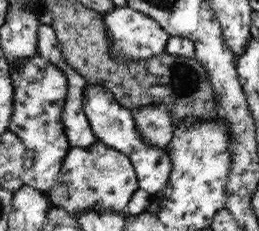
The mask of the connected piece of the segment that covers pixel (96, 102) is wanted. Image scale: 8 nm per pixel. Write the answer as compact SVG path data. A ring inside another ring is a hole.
M89 82L84 89L84 95L82 95L82 106L84 106L84 114L88 117L98 141L104 142L130 158L130 162L136 170L140 188L151 196L160 193L167 186L173 166L172 160L166 151L158 149L142 139L140 132L136 130L131 110L120 105L107 89L99 85L89 85Z

